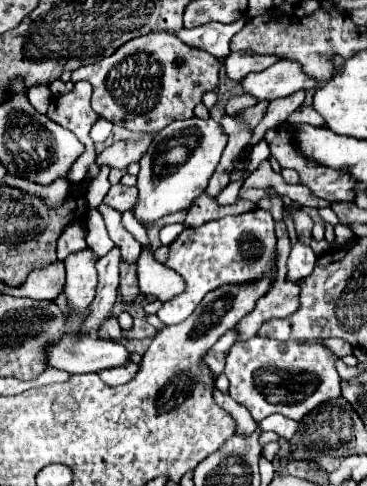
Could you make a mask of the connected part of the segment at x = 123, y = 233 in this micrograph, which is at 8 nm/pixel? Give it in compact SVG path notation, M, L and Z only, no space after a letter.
M104 203L98 207L100 215L104 217L104 223L106 223L106 229L112 237L112 241L122 249L122 257L124 261L128 263L136 263L138 255L140 255L140 243L122 227L120 223L120 213L114 211L112 207L106 207Z

